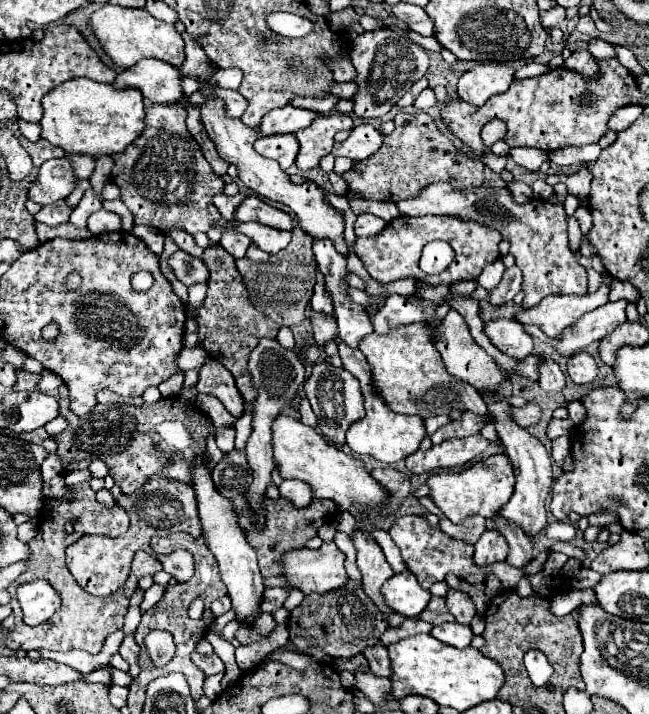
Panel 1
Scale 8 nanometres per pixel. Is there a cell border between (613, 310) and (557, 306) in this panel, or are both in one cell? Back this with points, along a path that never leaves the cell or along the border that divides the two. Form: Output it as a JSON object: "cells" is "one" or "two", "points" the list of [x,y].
{"cells":"two","points":[[554,340],[562,338],[563,333],[568,328],[571,328],[583,315],[589,314],[596,308],[601,307],[601,305],[605,305],[608,300]]}

